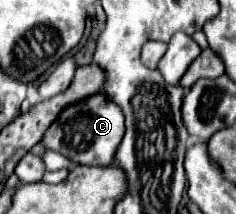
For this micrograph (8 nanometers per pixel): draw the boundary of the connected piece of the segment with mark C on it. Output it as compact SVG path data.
M97 93L63 109L59 119L55 119L55 123L45 131L41 141L47 149L65 155L69 161L77 165L105 167L115 161L115 151L123 141L123 131L125 119L123 111L119 111L119 105L107 99L107 95Z

